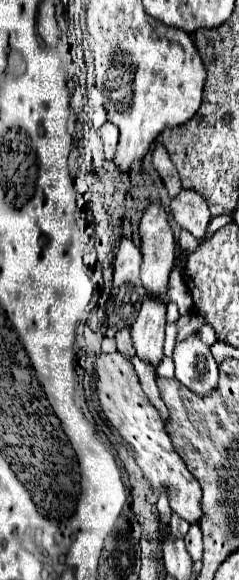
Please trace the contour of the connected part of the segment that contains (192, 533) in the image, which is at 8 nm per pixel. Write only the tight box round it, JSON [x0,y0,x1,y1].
[184,525,204,561]

